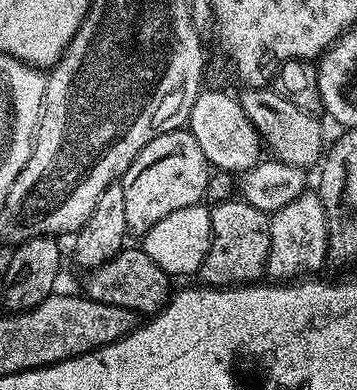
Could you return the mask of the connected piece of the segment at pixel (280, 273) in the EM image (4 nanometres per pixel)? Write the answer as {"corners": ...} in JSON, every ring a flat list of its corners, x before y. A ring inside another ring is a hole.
{"corners":[[306,192,291,204,279,208,269,220,271,248,265,265,268,277,273,280,297,280,302,276,313,276,324,268,329,258,329,233,327,212,323,208,320,193]]}

